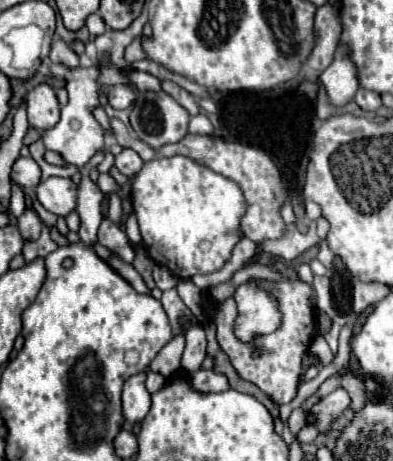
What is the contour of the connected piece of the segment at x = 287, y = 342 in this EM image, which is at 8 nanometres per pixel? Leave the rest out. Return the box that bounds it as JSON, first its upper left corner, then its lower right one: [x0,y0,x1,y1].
[210,262,316,404]

